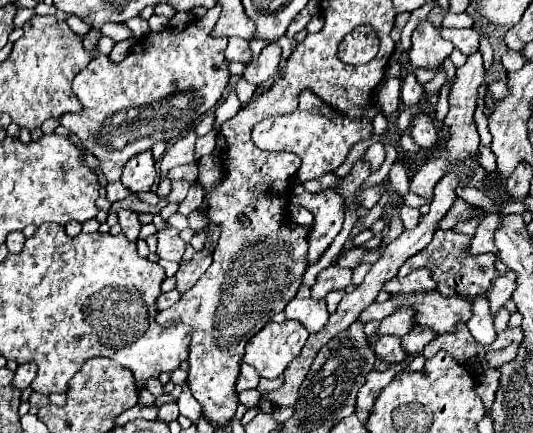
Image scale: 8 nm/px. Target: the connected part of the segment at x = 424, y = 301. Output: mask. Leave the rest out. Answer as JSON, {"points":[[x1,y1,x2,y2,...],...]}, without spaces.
{"points":[[436,290,426,292,412,292,412,294,392,294,390,296,394,304,398,304,396,310,412,308,414,310,414,322,422,328,434,328,434,332,454,332,456,322,468,322,470,320,470,300,460,296,442,296]]}

